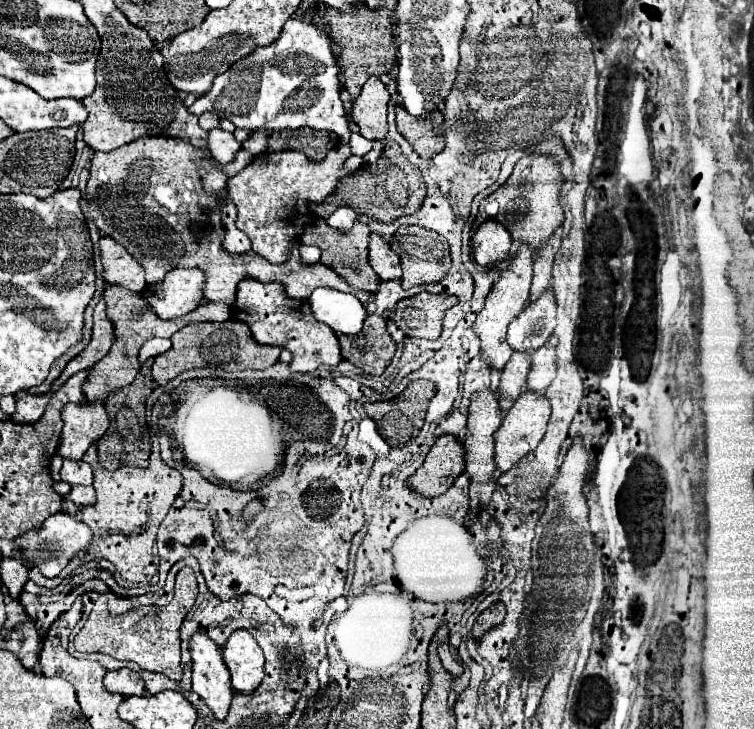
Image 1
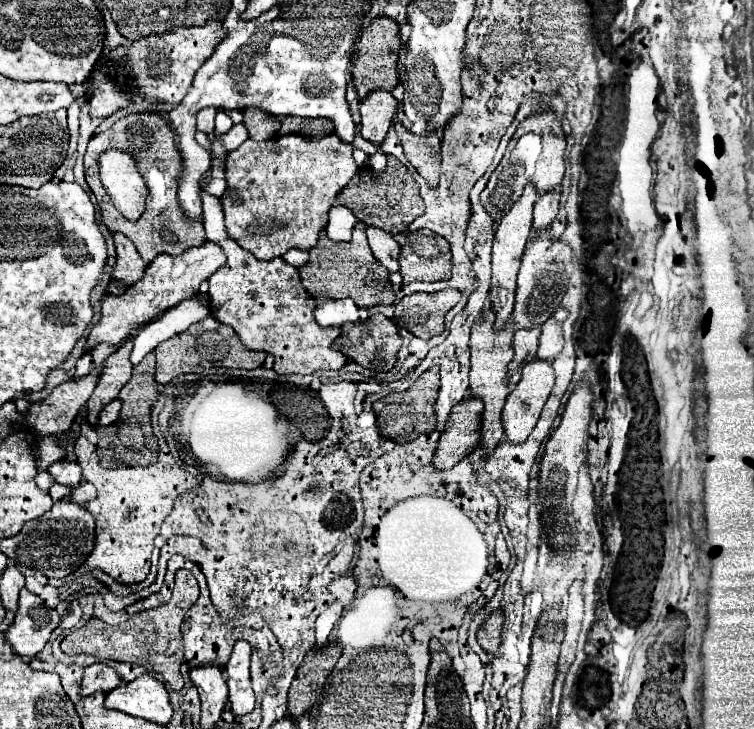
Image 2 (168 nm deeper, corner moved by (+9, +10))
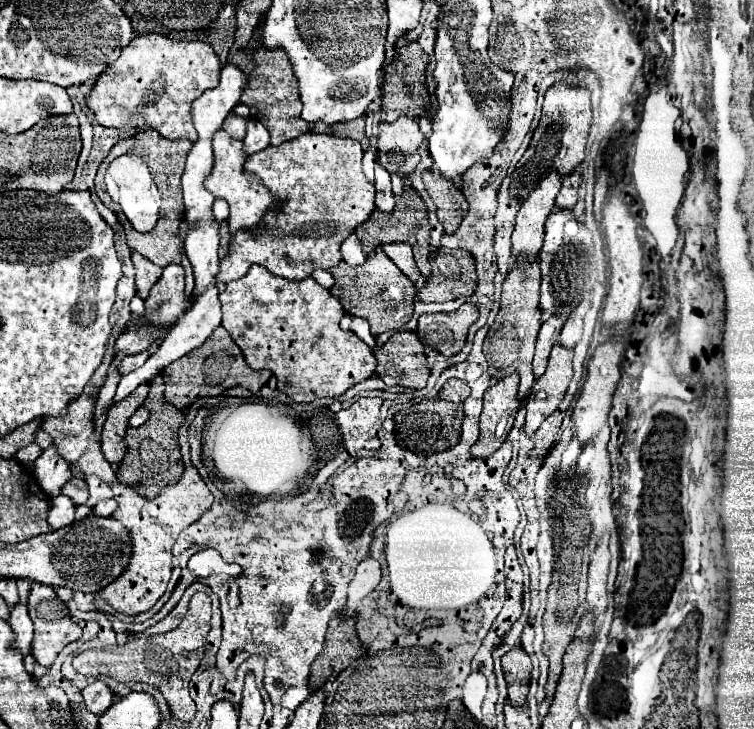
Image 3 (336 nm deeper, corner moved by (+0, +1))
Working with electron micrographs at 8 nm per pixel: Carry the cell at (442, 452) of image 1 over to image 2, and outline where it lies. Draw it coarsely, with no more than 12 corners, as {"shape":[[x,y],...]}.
{"shape":[[480,398],[450,414],[432,458],[448,470],[480,442]]}

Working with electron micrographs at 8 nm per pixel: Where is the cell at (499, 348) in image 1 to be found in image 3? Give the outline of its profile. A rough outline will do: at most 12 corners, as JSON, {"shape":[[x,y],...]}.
{"shape":[[553,171],[523,201],[513,257],[537,257],[561,175]]}

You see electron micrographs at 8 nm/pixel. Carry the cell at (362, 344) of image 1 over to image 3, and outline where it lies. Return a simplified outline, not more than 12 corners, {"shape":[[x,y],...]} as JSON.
{"shape":[[413,331],[375,349],[387,385],[423,389],[431,375]]}

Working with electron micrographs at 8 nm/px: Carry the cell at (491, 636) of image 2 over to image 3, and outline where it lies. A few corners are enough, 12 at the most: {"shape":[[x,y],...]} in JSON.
{"shape":[[523,647],[503,655],[509,701],[527,703],[531,659]]}

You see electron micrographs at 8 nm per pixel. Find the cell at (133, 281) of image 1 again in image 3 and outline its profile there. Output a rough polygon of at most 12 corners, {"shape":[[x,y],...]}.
{"shape":[[131,255],[137,295],[149,297],[161,277],[161,267],[143,255]]}

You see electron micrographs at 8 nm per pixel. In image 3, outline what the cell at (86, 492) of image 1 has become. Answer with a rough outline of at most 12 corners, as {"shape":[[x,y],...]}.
{"shape":[[115,499],[99,501],[93,513],[97,517],[111,517],[117,509]]}

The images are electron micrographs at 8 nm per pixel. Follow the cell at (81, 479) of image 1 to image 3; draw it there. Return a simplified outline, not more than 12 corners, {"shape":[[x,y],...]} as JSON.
{"shape":[[71,479],[61,487],[75,505],[89,499],[87,483]]}

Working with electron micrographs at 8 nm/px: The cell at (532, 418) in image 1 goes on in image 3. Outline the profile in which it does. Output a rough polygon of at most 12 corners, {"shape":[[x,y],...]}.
{"shape":[[557,343],[537,381],[563,381],[565,395],[573,377],[573,349]]}

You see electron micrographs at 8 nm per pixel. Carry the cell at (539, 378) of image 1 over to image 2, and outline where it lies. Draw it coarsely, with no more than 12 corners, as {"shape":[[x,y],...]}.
{"shape":[[558,308],[544,324],[536,358],[560,354],[562,322],[568,312]]}

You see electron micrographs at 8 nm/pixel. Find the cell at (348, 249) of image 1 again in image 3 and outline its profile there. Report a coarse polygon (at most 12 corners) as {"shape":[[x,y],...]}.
{"shape":[[381,249],[329,271],[345,313],[373,335],[413,317],[417,287]]}

